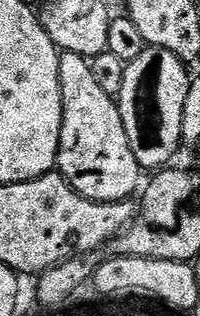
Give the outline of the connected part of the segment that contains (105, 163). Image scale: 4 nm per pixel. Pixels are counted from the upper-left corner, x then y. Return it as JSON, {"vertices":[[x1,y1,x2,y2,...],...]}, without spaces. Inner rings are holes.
{"vertices":[[61,52,60,87,64,90,64,122,60,132,59,172,77,191,92,201,124,201,131,198,131,193,141,188,142,170,130,147,117,98,102,89,94,77,91,60,81,54]]}

